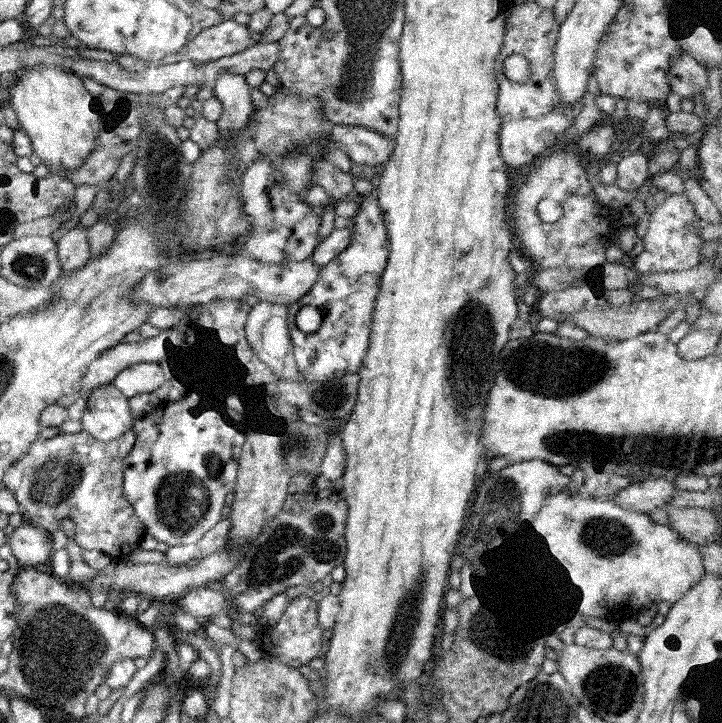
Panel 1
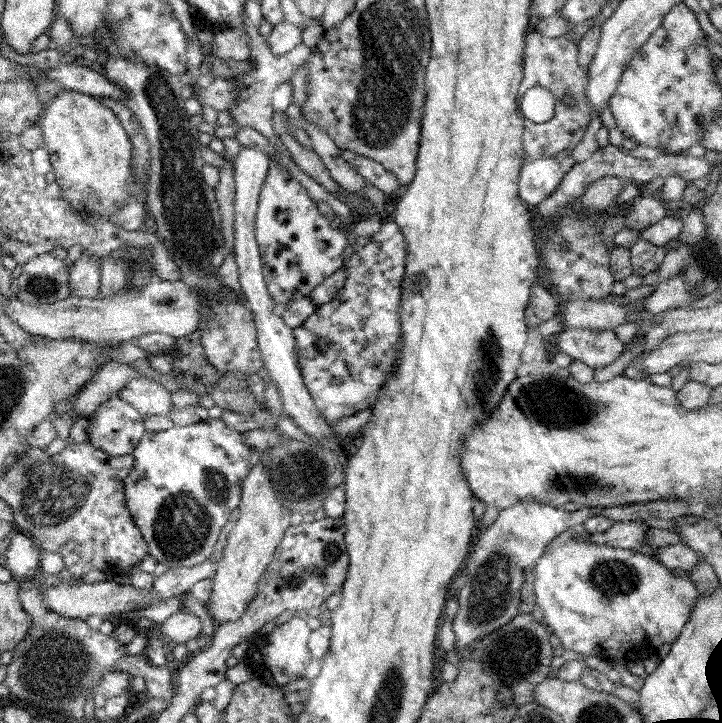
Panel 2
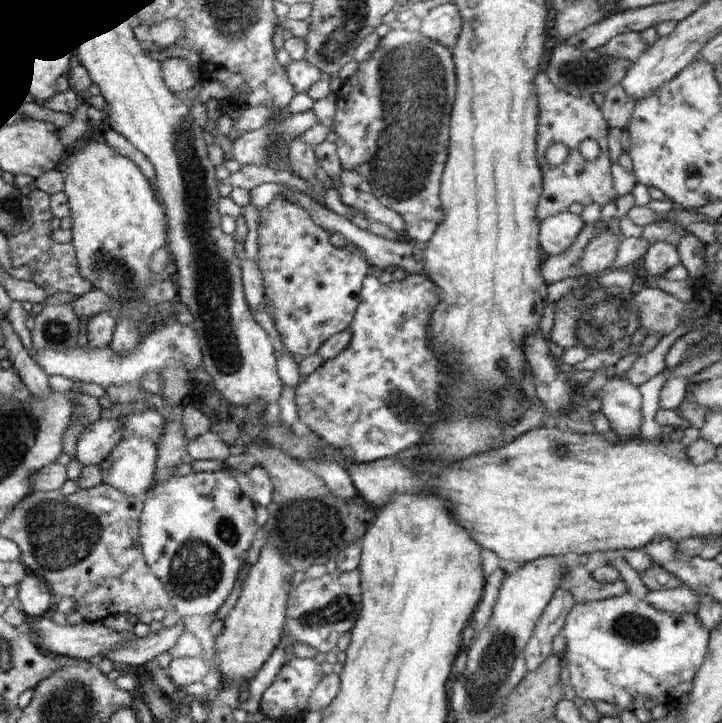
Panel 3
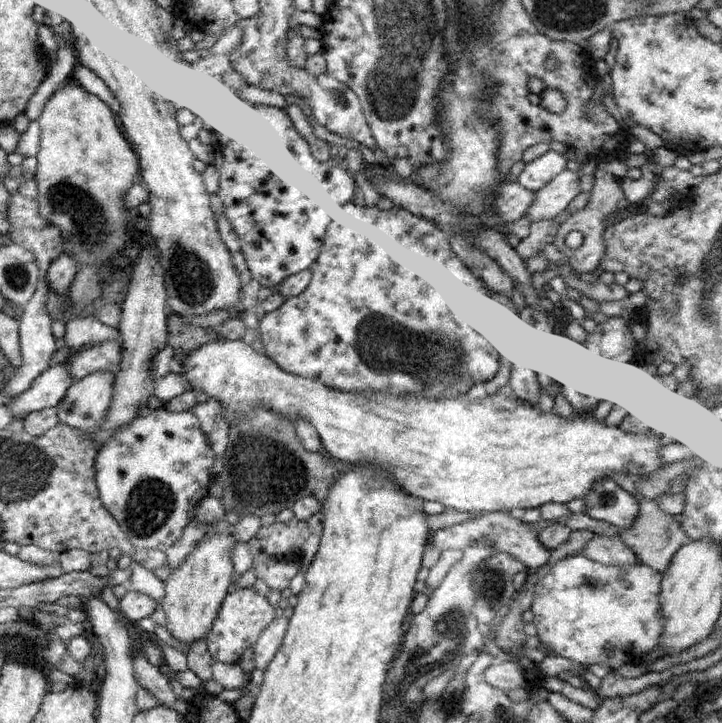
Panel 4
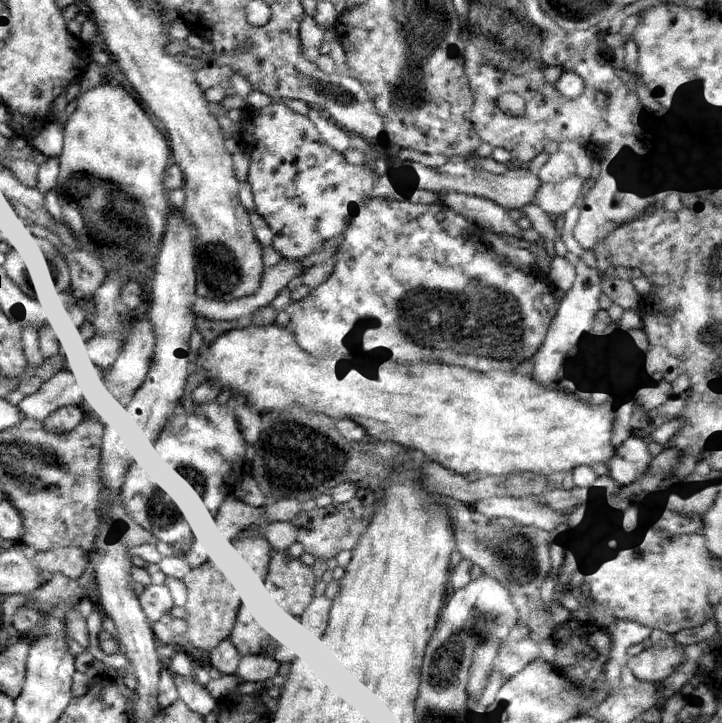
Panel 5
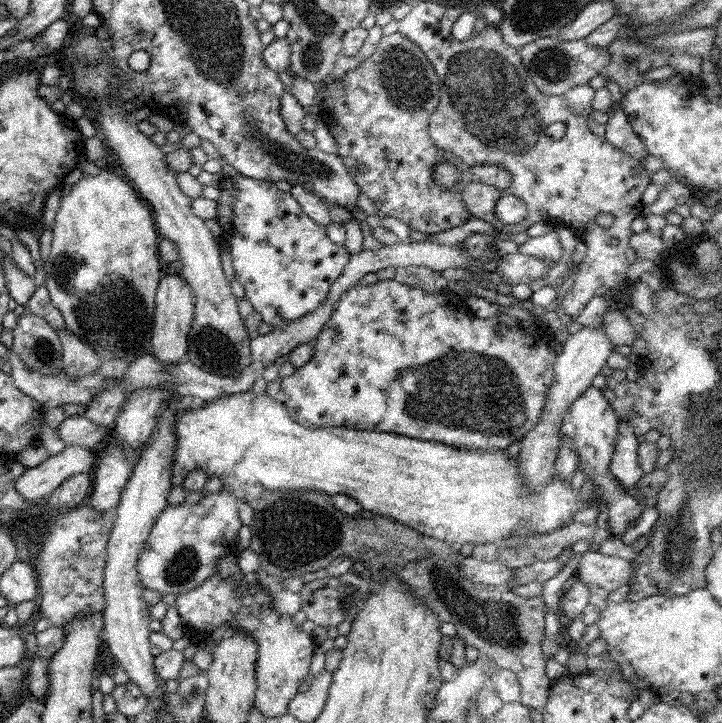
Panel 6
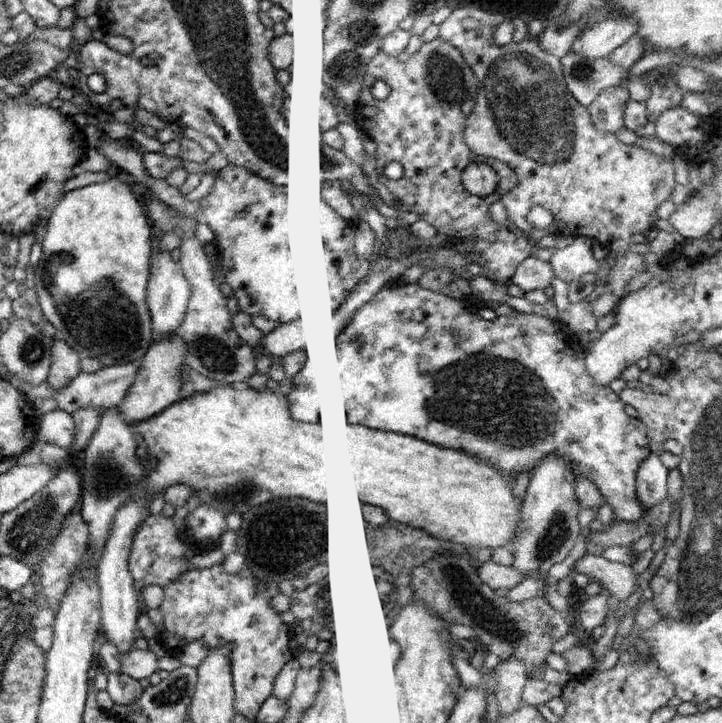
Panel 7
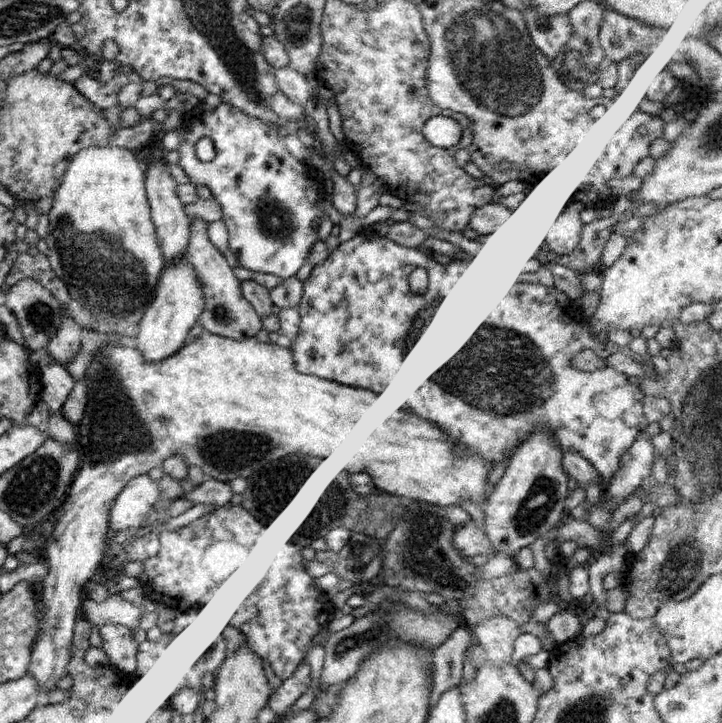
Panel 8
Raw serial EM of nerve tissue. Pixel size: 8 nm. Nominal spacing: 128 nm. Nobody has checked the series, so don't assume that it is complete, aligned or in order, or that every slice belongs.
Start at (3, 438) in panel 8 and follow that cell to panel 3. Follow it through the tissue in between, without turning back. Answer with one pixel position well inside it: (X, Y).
(96, 444)

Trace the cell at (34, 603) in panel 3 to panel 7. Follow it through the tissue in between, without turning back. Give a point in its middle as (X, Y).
(11, 575)

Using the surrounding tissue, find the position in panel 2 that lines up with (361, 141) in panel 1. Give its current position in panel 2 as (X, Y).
(378, 170)

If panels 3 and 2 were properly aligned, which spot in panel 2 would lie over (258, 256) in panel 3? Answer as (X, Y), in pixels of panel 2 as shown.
(241, 211)

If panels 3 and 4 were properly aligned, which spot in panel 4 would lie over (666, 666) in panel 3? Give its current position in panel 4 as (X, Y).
(616, 622)

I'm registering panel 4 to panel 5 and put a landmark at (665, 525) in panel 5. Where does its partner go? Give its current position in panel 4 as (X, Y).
(626, 558)

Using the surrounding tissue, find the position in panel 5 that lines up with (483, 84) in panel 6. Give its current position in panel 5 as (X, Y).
(498, 16)

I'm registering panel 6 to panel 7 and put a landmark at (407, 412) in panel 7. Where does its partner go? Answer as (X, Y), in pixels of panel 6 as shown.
(389, 409)

